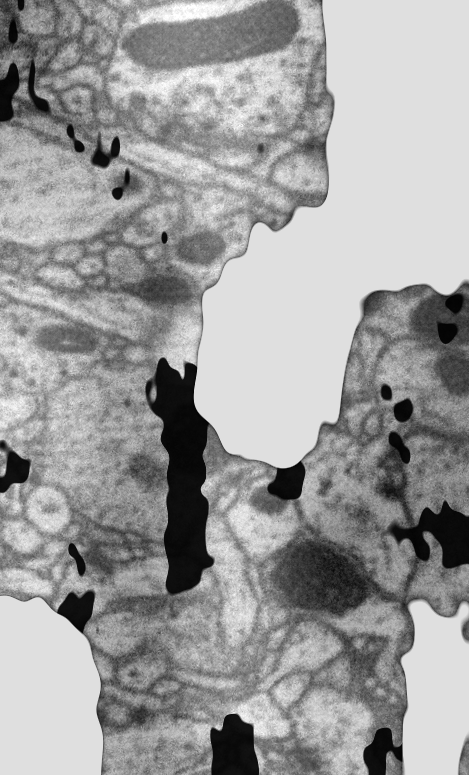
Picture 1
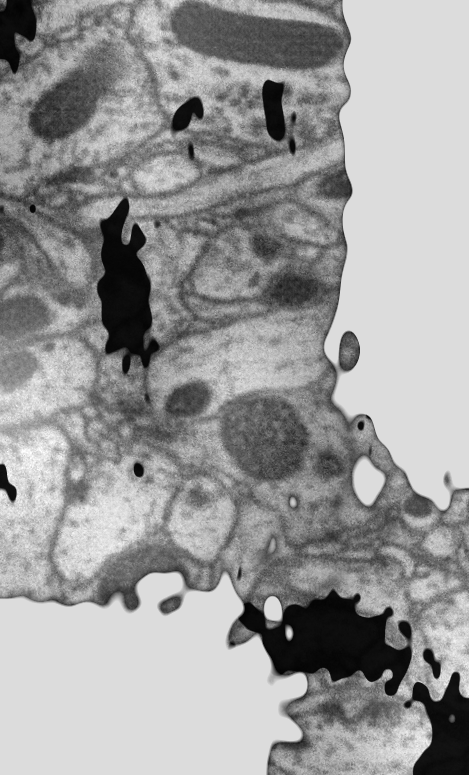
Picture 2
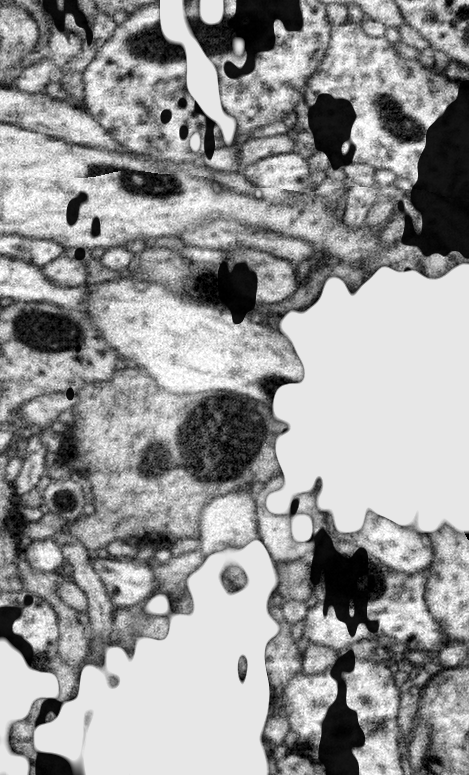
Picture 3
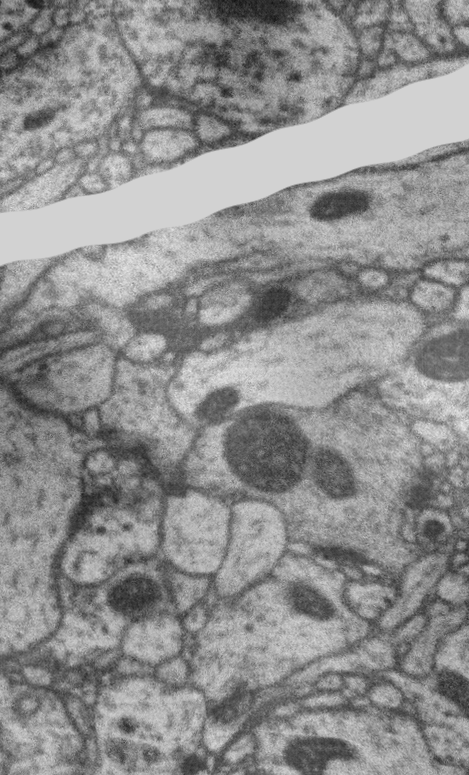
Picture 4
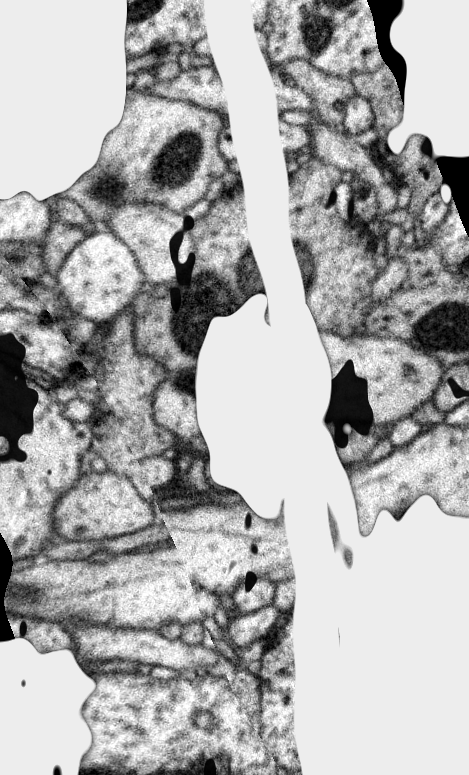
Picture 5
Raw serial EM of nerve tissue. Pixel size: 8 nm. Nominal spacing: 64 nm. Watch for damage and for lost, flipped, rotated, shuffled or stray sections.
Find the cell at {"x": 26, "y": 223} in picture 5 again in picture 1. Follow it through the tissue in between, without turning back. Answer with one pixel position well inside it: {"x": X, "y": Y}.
{"x": 313, "y": 645}

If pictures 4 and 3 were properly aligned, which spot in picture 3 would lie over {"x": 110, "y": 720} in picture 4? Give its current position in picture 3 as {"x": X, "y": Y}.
{"x": 382, "y": 697}

